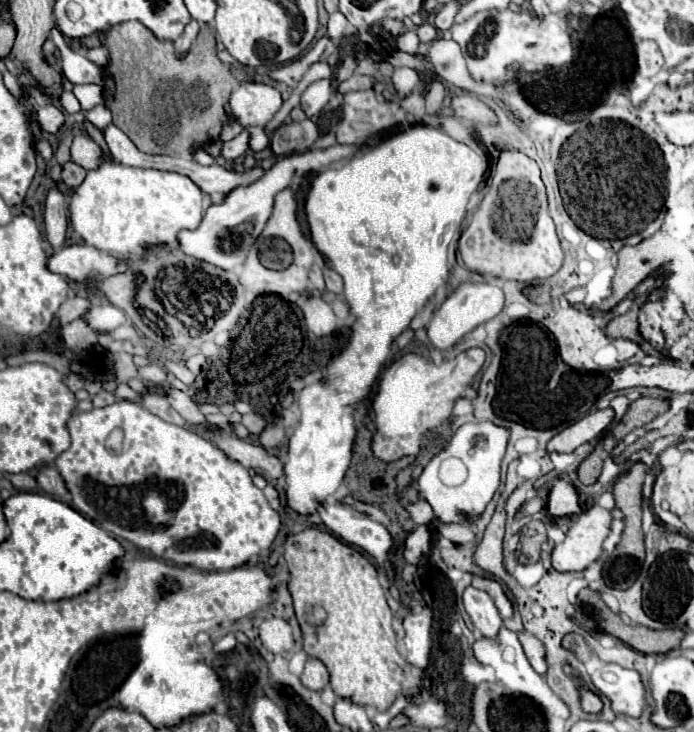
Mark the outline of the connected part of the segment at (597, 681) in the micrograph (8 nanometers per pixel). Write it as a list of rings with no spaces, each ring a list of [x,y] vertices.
[[[604,664],[592,674],[592,686],[600,696],[612,700],[612,710],[616,714],[640,716],[644,708],[644,686],[636,670]]]

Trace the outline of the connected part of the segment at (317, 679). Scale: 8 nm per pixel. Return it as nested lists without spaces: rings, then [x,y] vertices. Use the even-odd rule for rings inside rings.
[[[308,658],[300,680],[310,690],[322,690],[322,688],[328,686],[328,670],[326,670],[326,666],[320,660]]]

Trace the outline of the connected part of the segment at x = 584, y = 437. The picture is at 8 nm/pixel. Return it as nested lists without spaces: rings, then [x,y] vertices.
[[[604,408],[604,410],[594,410],[590,412],[586,418],[582,418],[580,422],[572,424],[570,428],[562,430],[560,434],[556,434],[546,450],[552,454],[552,452],[558,452],[558,454],[568,454],[568,452],[574,452],[578,446],[582,446],[584,442],[590,442],[590,440],[596,440],[612,422],[614,418],[614,410],[612,408]]]

